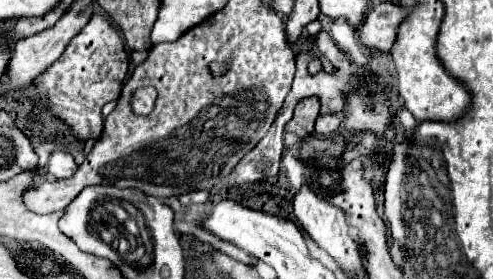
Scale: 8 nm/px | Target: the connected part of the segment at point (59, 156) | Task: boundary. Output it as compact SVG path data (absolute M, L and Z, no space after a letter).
M53 151L51 159L49 159L49 165L47 165L47 171L51 175L55 175L57 179L67 179L67 177L73 177L73 173L79 169L79 165L75 163L73 155L67 153L67 151Z

